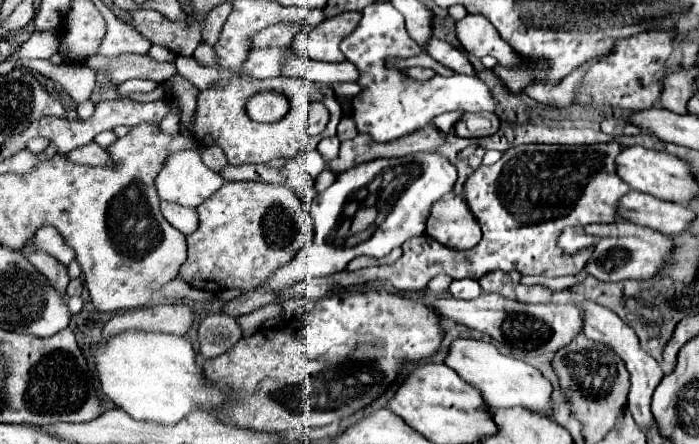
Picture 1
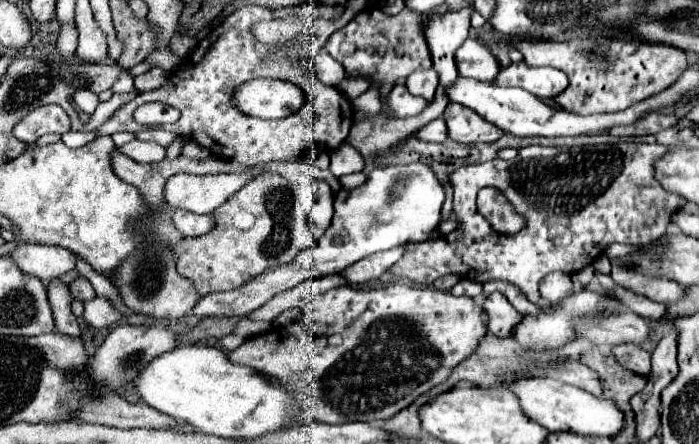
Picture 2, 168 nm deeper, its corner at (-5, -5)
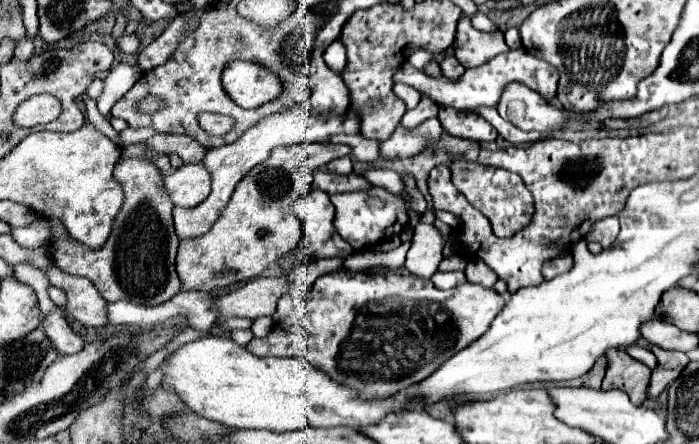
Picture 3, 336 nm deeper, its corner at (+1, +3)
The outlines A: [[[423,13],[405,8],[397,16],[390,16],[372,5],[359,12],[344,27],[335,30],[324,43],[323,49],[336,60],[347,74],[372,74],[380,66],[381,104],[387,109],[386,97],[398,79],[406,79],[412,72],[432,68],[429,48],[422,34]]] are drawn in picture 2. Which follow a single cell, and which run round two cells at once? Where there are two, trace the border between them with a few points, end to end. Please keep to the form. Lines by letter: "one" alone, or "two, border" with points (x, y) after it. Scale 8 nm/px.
A: one

